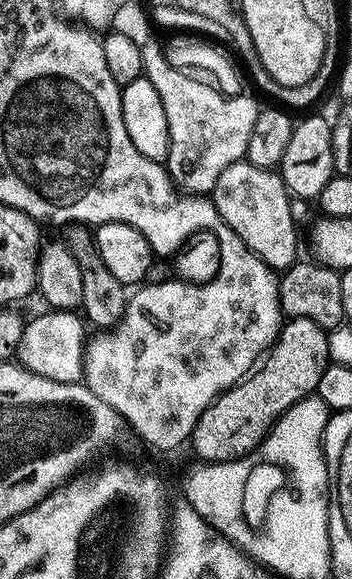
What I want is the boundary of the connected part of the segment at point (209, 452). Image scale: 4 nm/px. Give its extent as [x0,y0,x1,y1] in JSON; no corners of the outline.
[191,319,330,463]

